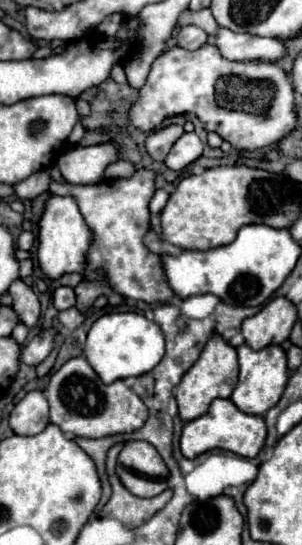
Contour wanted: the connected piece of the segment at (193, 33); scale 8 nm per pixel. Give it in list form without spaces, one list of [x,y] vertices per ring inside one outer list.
[[[194,25],[182,27],[180,33],[178,33],[178,45],[184,47],[184,49],[192,49],[194,51],[194,49],[202,47],[206,41],[208,41],[208,35],[200,27],[194,27]]]

